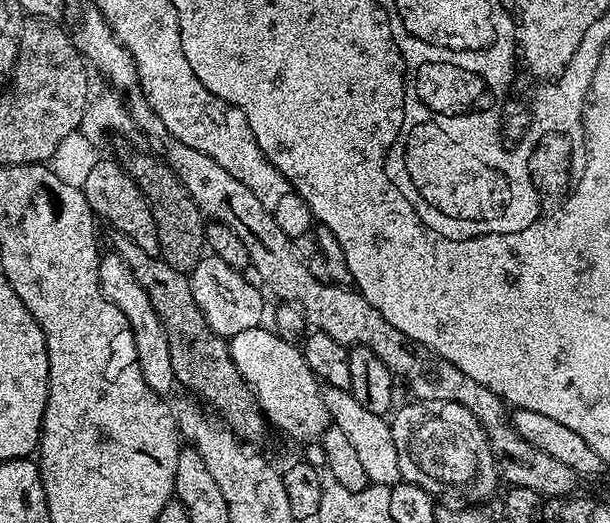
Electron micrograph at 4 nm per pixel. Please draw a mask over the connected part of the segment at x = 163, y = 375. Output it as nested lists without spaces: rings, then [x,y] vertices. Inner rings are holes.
[[[113,251],[103,252],[98,263],[98,282],[102,293],[124,311],[124,319],[128,319],[130,330],[136,343],[138,352],[138,366],[152,391],[163,395],[170,395],[176,389],[174,372],[172,371],[172,351],[168,347],[168,335],[160,315],[152,307],[148,293],[140,283],[136,283],[136,275],[128,271],[128,263],[120,259],[120,255]]]

